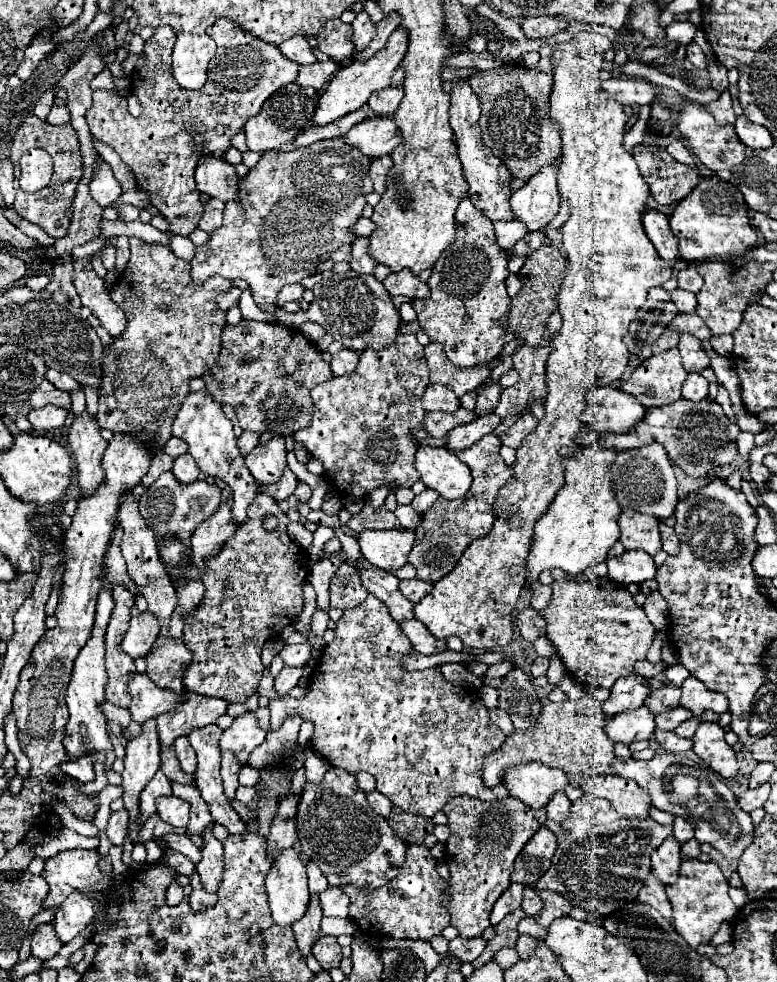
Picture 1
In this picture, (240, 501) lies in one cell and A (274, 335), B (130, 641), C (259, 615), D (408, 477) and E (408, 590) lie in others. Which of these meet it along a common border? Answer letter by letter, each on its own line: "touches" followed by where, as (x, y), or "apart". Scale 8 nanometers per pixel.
A: touches (211, 397)
B: apart
C: touches (247, 511)
D: apart
E: apart

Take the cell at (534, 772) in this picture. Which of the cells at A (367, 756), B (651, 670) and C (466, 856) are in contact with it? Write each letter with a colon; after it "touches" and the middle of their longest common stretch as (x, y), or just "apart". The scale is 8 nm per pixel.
A: touches (507, 788)
B: apart
C: touches (526, 804)

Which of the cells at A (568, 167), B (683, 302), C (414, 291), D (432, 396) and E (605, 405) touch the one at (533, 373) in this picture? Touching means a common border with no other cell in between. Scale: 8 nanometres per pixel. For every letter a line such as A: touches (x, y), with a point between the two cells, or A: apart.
A: touches (545, 374)
B: apart
C: apart
D: apart
E: apart

